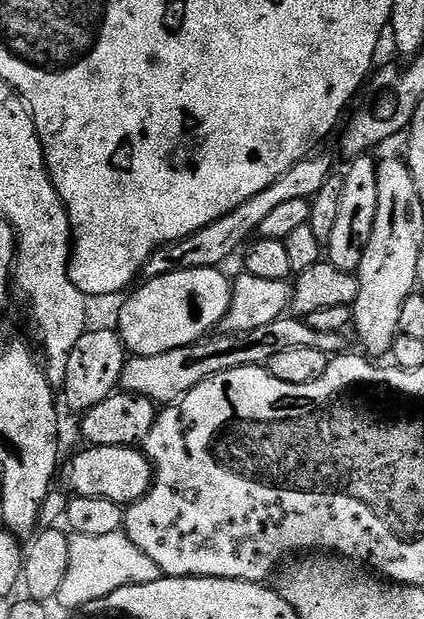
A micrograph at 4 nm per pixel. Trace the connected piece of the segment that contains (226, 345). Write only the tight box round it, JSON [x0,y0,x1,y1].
[120,315,346,403]

